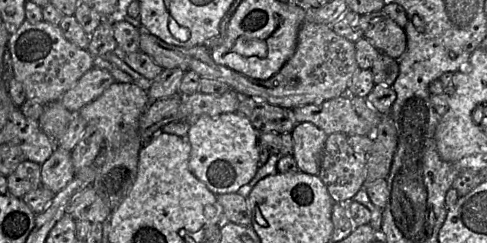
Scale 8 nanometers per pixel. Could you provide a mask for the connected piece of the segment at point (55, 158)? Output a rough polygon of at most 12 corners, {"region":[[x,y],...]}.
{"region":[[56,148],[41,168],[54,194],[75,175],[71,152]]}

